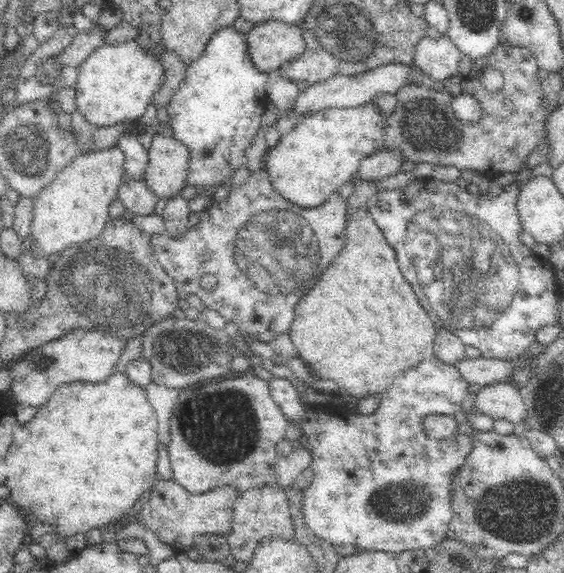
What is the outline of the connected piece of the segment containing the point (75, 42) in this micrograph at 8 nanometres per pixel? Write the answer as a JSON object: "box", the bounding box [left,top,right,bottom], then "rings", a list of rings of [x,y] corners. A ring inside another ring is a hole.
{"box":[52,23,107,67],"rings":[[[94,23],[89,32],[74,35],[70,45],[52,58],[54,58],[54,62],[60,62],[62,67],[65,65],[78,67],[94,49],[104,44],[104,36],[107,33]]]}

